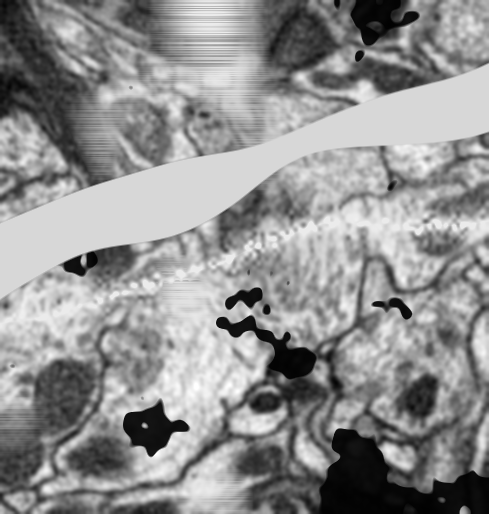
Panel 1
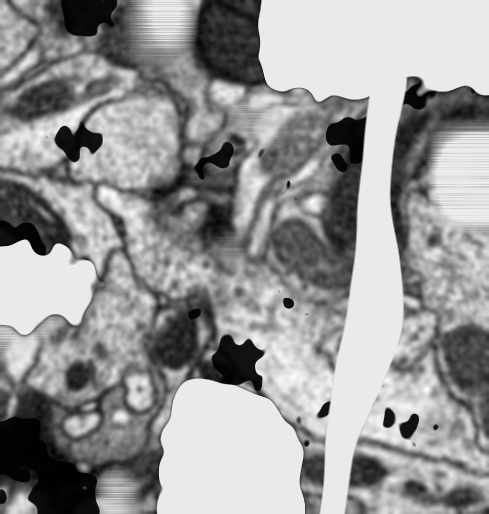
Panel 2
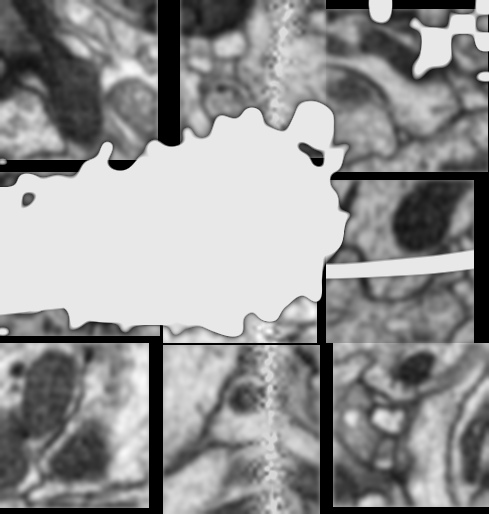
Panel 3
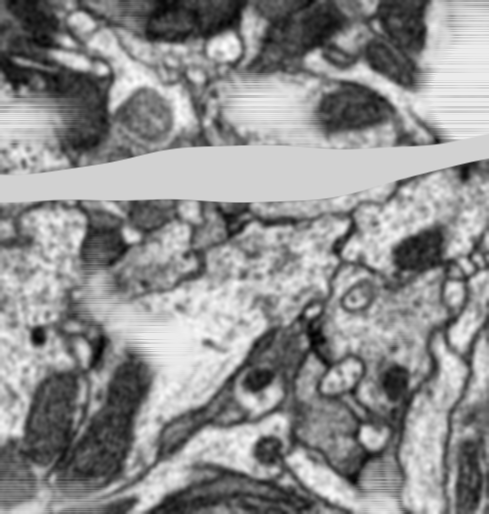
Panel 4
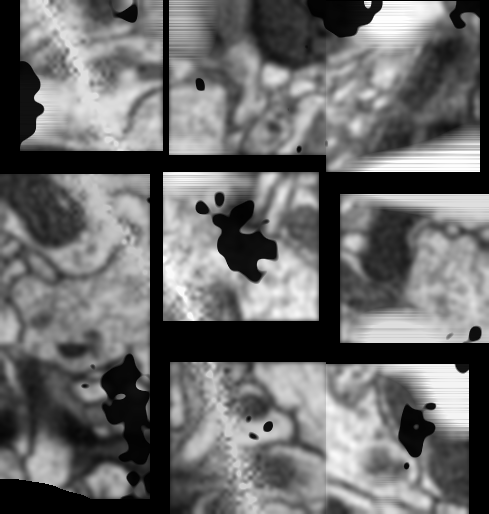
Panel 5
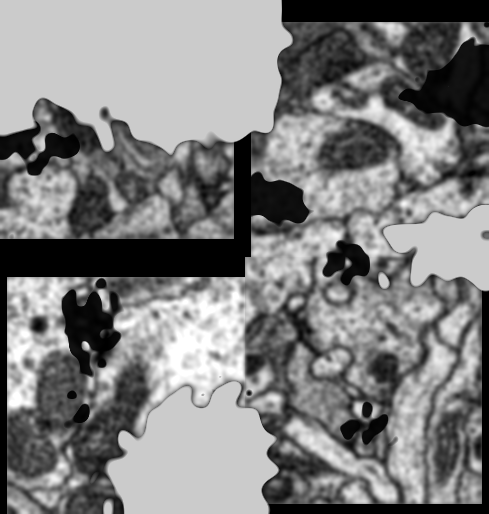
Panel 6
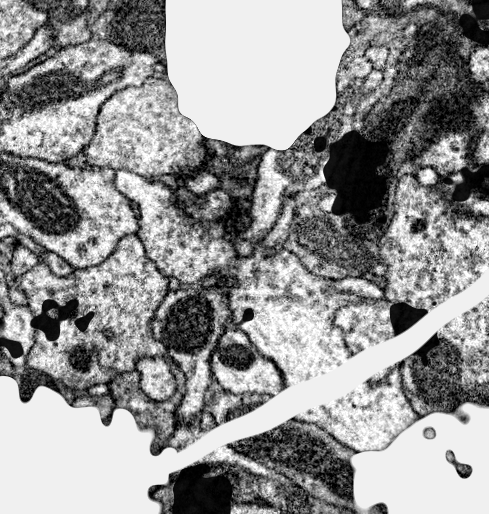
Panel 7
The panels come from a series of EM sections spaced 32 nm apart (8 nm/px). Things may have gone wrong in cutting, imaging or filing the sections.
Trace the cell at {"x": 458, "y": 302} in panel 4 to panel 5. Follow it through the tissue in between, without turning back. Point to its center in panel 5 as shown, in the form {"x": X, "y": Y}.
{"x": 14, "y": 270}

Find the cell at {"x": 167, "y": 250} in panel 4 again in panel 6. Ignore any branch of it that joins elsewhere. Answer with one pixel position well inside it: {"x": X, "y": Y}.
{"x": 148, "y": 229}

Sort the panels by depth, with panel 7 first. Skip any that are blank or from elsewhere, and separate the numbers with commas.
7, 2, 5, 1, 3, 6, 4

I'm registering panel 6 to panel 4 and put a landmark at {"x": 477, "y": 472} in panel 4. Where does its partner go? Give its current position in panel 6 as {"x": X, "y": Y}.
{"x": 455, "y": 443}

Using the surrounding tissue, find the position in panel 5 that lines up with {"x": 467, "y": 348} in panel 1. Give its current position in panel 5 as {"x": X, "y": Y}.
{"x": 25, "y": 329}

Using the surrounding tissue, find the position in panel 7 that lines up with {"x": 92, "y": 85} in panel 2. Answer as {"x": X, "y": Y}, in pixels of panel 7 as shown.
{"x": 105, "y": 71}

